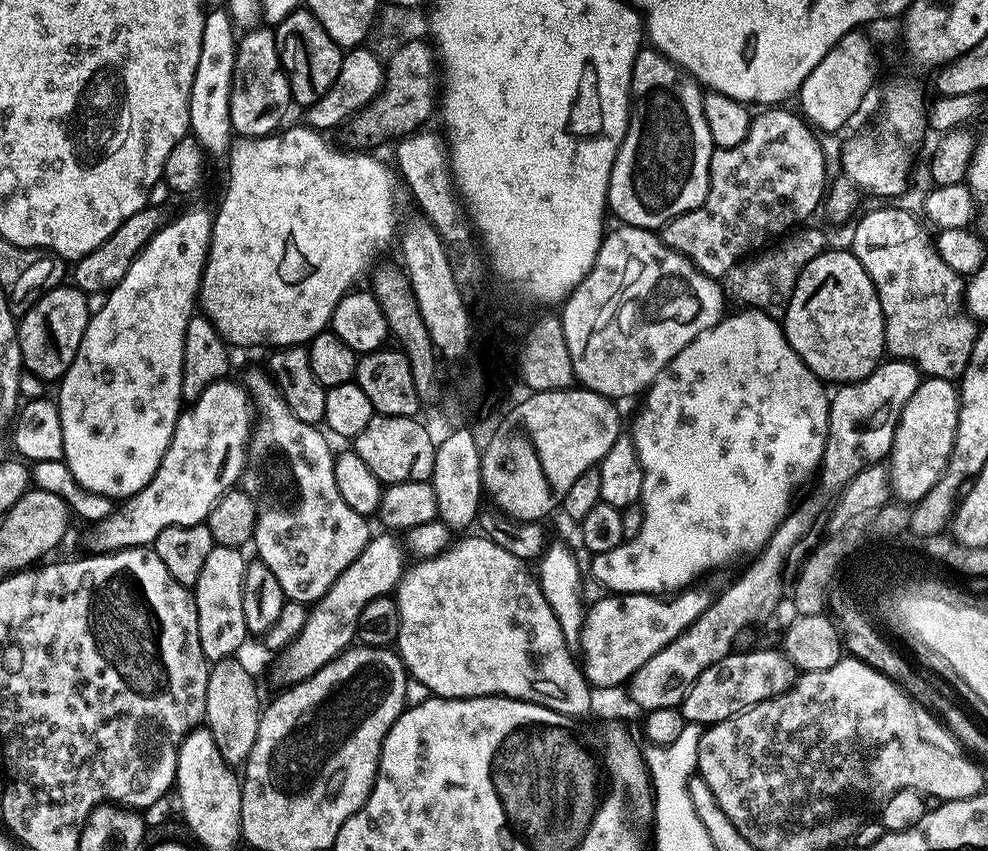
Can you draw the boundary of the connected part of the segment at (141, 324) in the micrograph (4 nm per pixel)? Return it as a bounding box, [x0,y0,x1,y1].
[58,208,214,502]

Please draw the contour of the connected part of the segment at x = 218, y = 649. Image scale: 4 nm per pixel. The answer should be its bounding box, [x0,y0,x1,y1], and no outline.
[194,546,249,662]

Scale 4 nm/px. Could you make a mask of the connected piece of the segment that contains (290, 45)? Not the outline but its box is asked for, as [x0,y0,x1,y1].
[275,6,344,110]

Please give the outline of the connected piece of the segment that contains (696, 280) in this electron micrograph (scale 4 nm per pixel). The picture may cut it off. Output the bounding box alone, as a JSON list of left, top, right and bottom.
[559,226,726,402]

